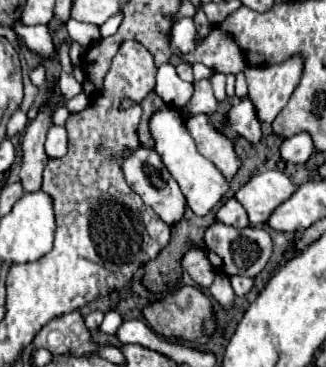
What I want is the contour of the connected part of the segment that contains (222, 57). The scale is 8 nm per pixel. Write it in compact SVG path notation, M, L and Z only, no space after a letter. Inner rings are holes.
M214 27L206 39L200 39L198 47L192 53L182 57L188 63L202 61L206 67L224 75L236 75L246 67L240 47L234 43L234 39L220 31L220 27Z

